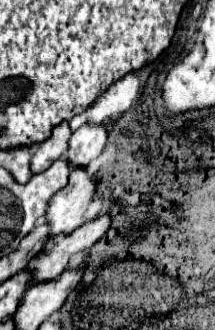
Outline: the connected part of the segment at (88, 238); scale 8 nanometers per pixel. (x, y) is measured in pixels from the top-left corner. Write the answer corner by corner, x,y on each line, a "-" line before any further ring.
106,213
74,229
68,235
60,233
52,237
46,243
44,251
36,255
36,259
32,259
32,263
28,265
30,271
36,271
36,283
59,279
60,273
68,269
68,261
80,251
92,247
100,237
104,237
110,225
112,225
112,217

